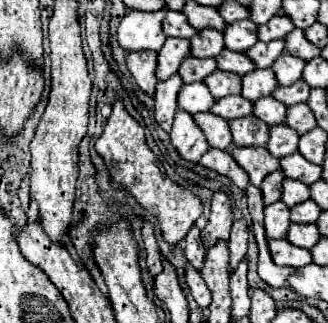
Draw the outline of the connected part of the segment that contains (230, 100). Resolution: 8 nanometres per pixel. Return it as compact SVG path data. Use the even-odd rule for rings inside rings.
M227 95L227 97L219 99L211 111L215 115L231 121L231 119L239 119L245 115L253 115L253 103L249 103L249 99L245 99L243 95Z

